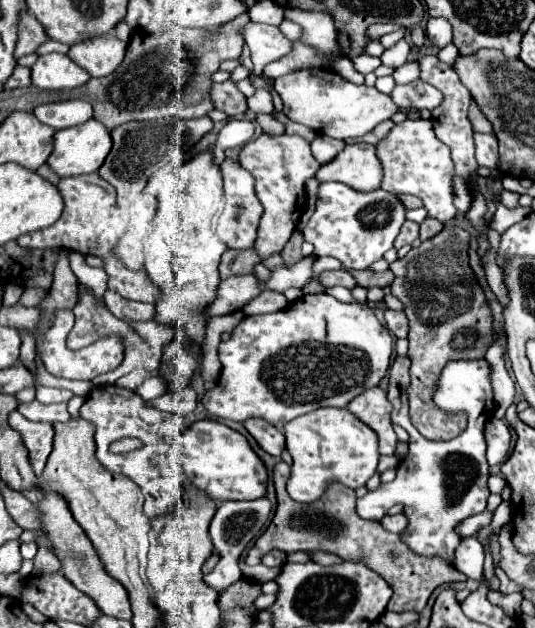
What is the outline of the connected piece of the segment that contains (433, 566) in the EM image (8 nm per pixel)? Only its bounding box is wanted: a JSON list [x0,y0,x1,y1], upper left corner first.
[247,462,467,612]

